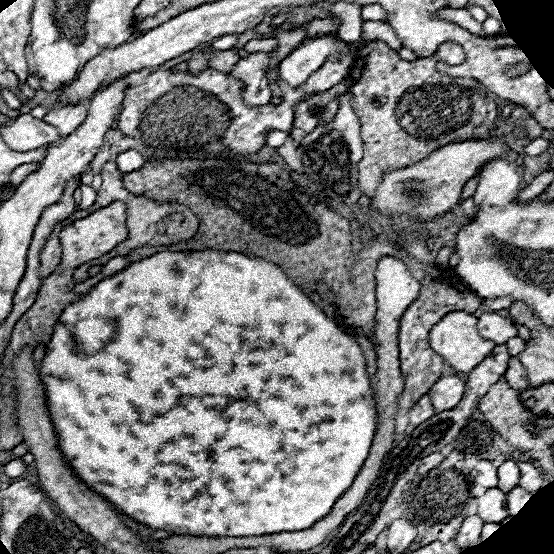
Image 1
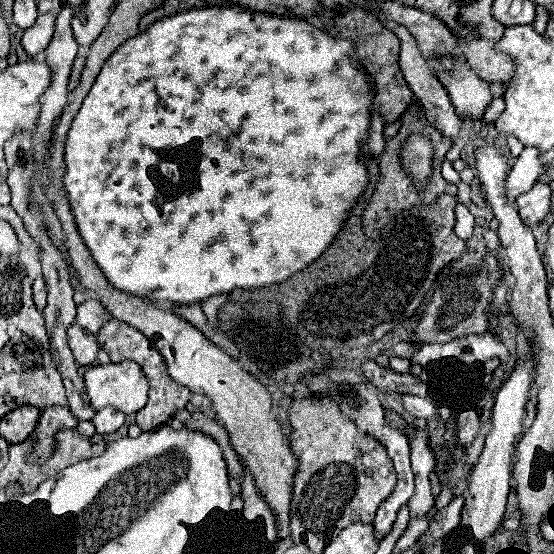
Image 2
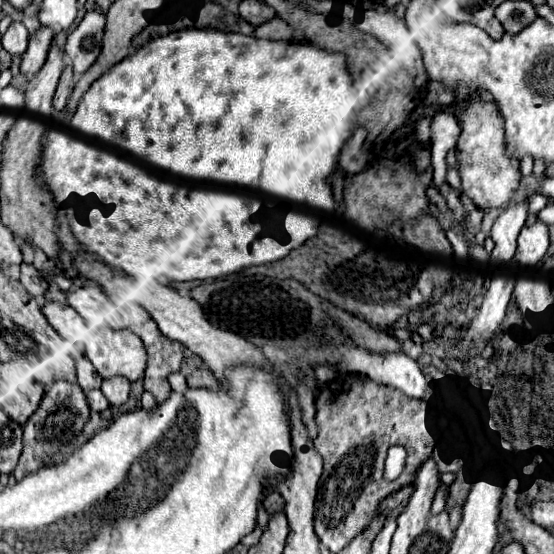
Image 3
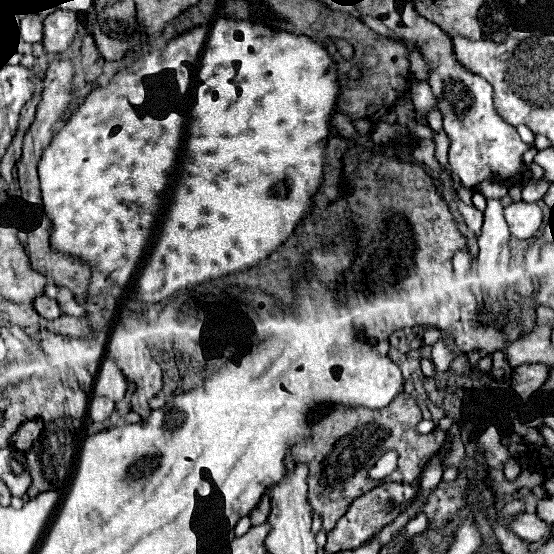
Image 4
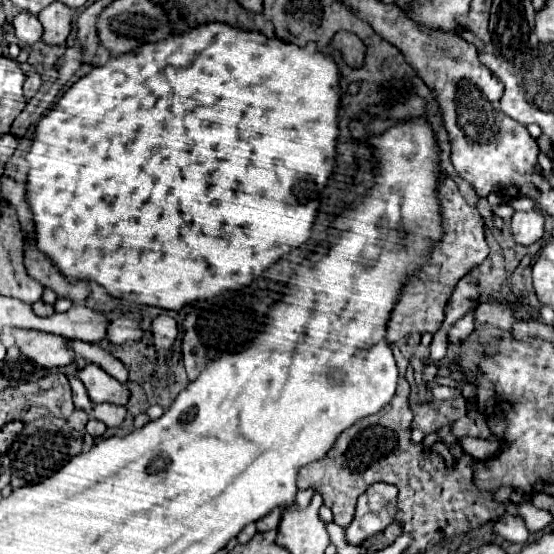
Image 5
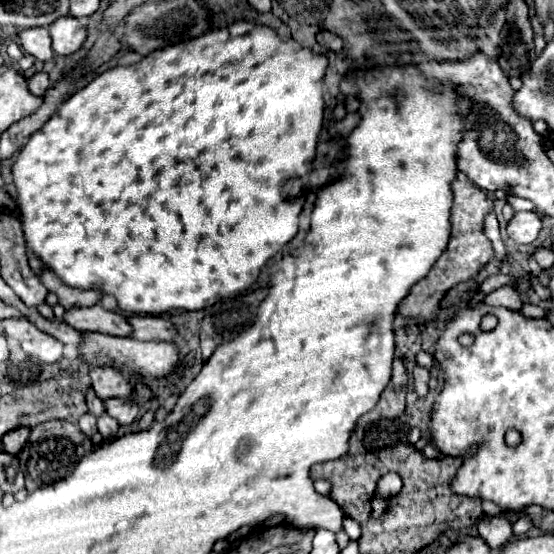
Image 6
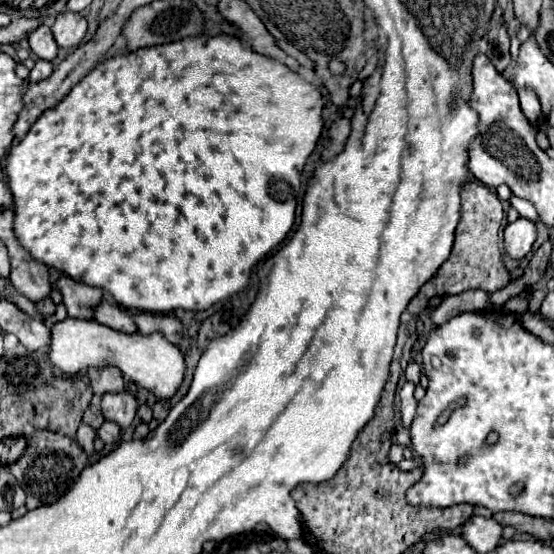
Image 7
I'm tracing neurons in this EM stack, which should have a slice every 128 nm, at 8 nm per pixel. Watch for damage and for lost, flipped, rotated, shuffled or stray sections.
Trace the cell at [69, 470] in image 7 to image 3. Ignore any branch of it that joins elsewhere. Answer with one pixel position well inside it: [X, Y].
[63, 413]

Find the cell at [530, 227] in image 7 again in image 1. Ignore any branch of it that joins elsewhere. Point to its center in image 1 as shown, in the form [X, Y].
[65, 118]

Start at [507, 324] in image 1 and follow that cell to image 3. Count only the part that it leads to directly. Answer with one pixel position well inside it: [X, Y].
[117, 391]

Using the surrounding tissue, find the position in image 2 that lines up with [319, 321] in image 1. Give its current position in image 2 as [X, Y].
[217, 285]

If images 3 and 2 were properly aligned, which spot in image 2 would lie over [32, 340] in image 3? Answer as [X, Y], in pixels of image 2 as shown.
[37, 359]

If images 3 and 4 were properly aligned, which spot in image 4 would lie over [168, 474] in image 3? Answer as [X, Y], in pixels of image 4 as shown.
[140, 480]

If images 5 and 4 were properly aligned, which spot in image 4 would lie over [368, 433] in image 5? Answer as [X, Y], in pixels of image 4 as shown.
[366, 428]

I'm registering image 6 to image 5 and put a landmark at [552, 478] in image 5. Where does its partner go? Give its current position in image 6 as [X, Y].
[548, 480]

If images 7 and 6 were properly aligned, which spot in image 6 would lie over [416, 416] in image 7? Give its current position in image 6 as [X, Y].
[421, 405]

